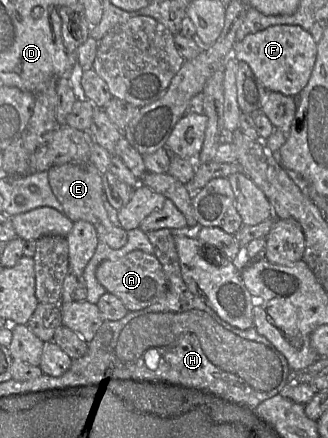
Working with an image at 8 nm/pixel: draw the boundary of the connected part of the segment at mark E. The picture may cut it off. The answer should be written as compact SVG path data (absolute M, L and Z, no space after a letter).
M89 161L87 163L65 163L54 165L48 171L49 184L53 194L63 207L63 213L72 221L84 220L91 223L102 240L112 249L119 249L127 242L127 231L115 226L103 205L101 173Z

